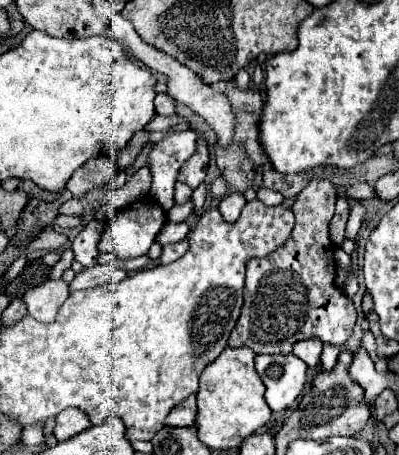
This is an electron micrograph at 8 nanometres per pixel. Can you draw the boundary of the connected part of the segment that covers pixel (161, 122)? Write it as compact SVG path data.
M157 114L147 128L149 130L169 130L169 128L173 128L173 126L177 126L181 122L187 122L187 120L183 116L179 116L179 114L173 114L173 116L159 116Z

